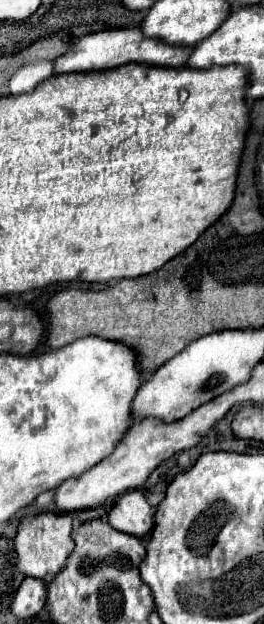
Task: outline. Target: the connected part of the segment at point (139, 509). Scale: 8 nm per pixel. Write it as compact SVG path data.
M141 491L125 493L109 511L109 525L127 535L143 537L155 525L155 511Z

